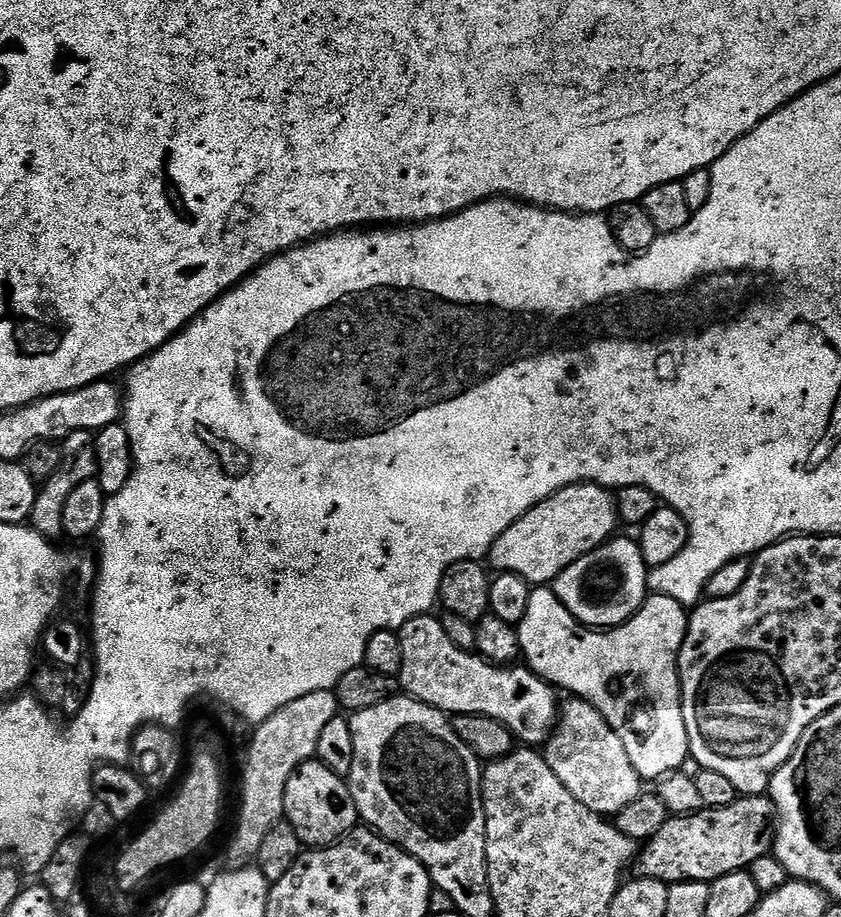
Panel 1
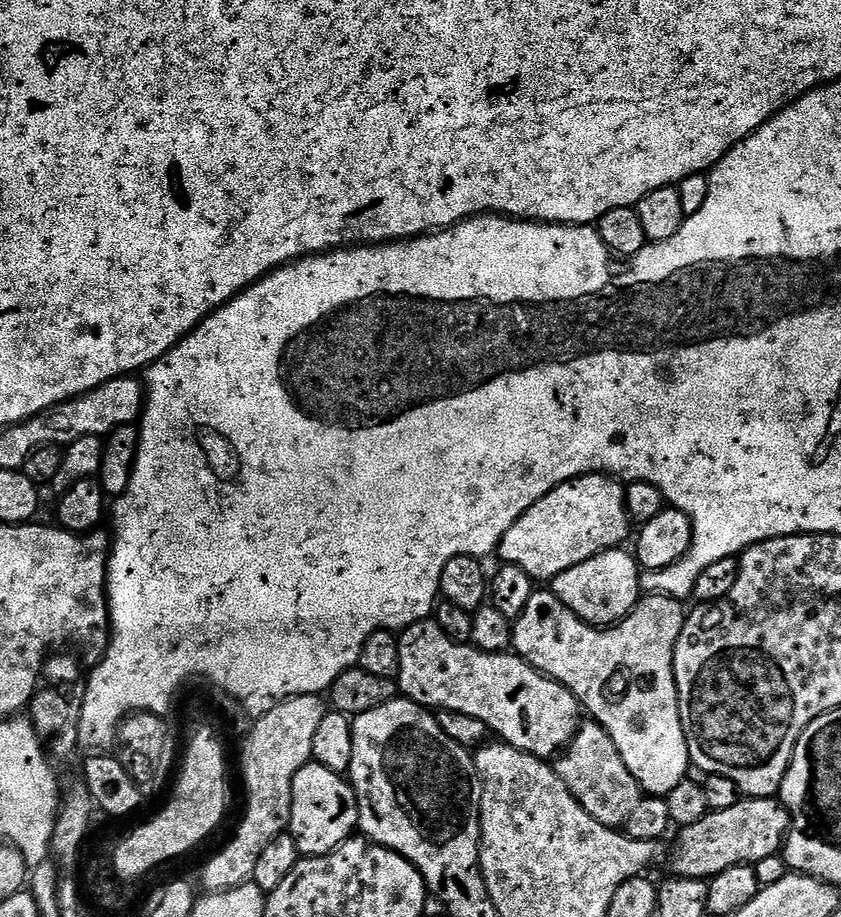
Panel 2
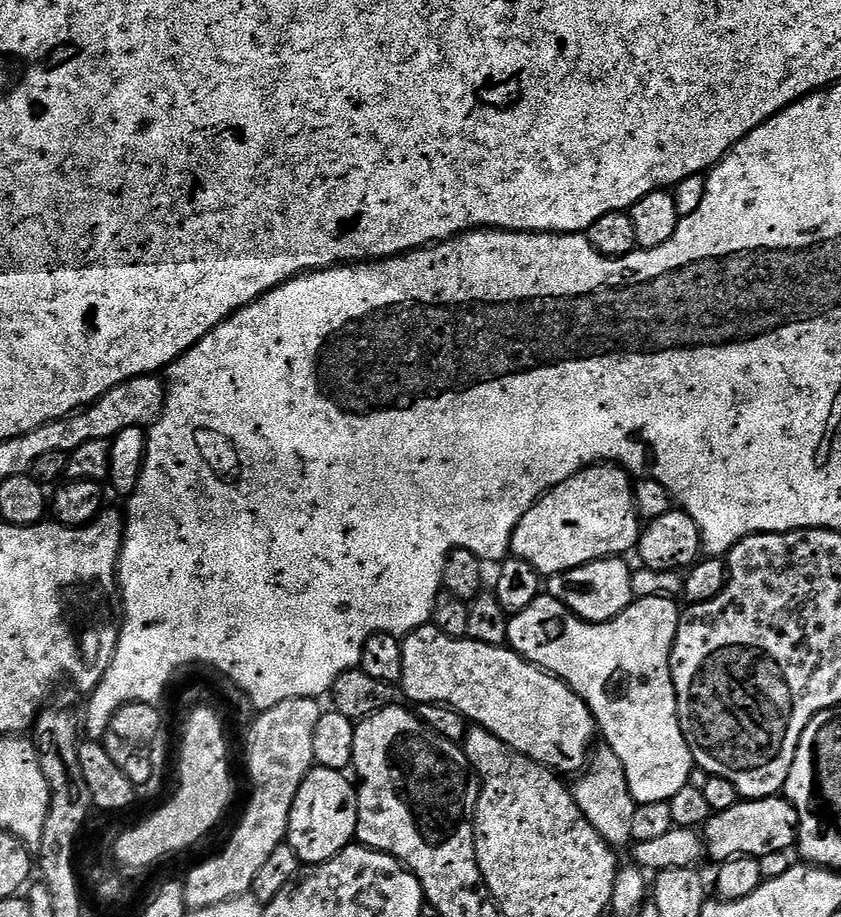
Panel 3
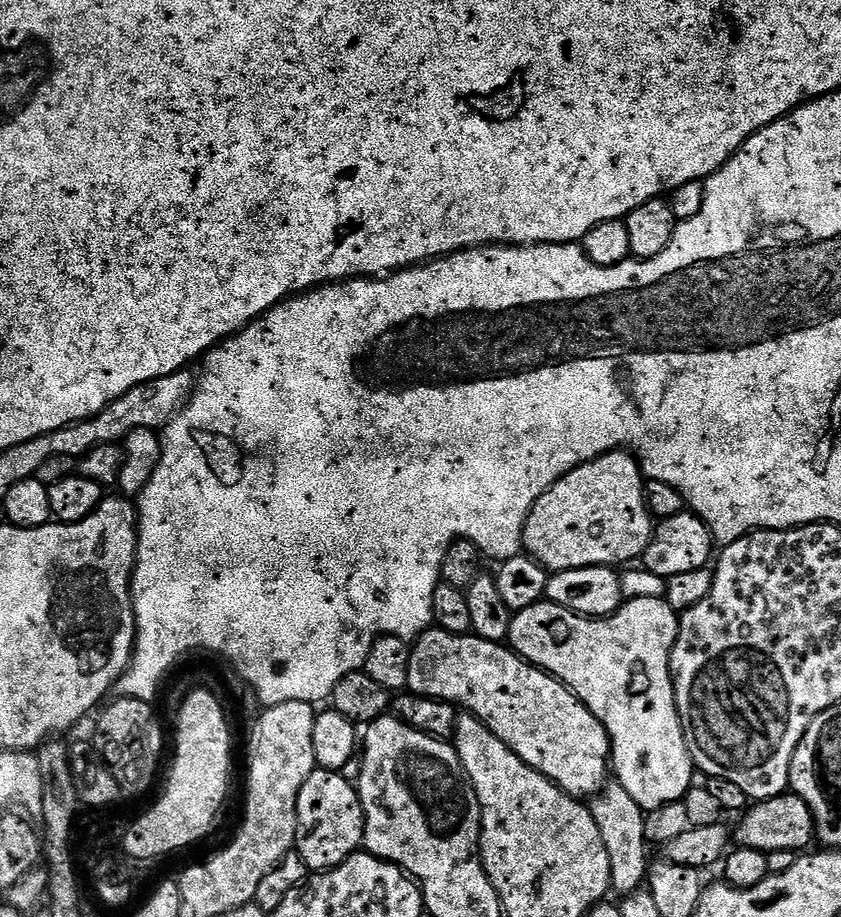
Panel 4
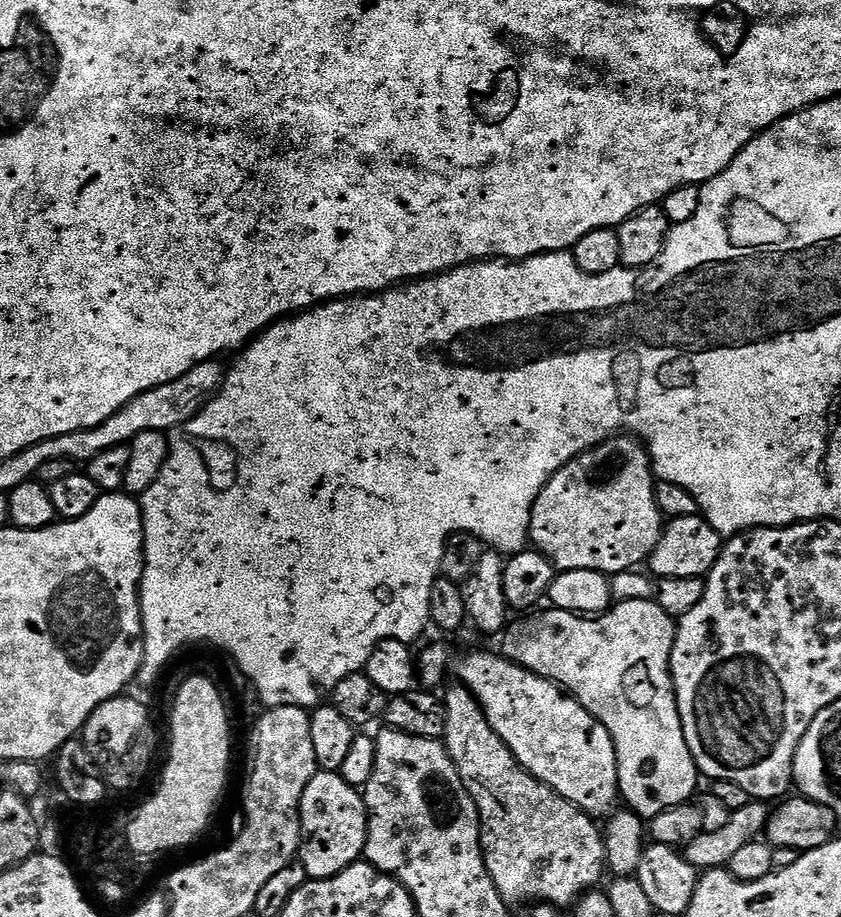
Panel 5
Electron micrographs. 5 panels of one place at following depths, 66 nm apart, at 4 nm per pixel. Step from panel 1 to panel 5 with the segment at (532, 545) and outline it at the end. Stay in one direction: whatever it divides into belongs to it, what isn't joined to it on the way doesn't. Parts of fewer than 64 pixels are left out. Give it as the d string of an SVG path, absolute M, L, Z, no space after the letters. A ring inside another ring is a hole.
M617 434L603 440L578 458L566 462L566 466L555 472L538 494L528 527L535 551L551 560L560 572L594 570L615 574L639 569L651 556L654 546L658 546L658 538L666 523L666 517L658 510L656 482L652 458L637 437Z

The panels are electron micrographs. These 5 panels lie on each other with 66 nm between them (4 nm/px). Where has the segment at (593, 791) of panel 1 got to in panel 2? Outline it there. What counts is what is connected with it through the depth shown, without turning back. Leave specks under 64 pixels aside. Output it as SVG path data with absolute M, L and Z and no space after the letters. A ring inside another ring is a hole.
M581 723L576 730L576 737L563 755L555 761L554 767L562 782L566 782L570 794L574 794L577 802L595 820L626 822L630 814L634 814L638 802L642 799L640 784L634 778L634 774L626 770L626 762L622 762L618 754L618 746L614 746L610 734L601 724Z

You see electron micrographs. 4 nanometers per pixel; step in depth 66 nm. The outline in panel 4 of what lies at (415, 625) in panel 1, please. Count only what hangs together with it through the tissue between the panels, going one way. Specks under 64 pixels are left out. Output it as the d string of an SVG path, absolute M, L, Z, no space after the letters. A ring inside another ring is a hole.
M433 626L415 637L411 645L407 691L413 696L445 700L465 712L471 712L495 736L502 738L502 742L506 742L506 746L514 750L514 754L522 758L522 762L554 781L569 796L591 798L609 779L610 745L604 724L594 718L594 714L566 685L517 656L511 647L483 640L475 634L455 636Z

